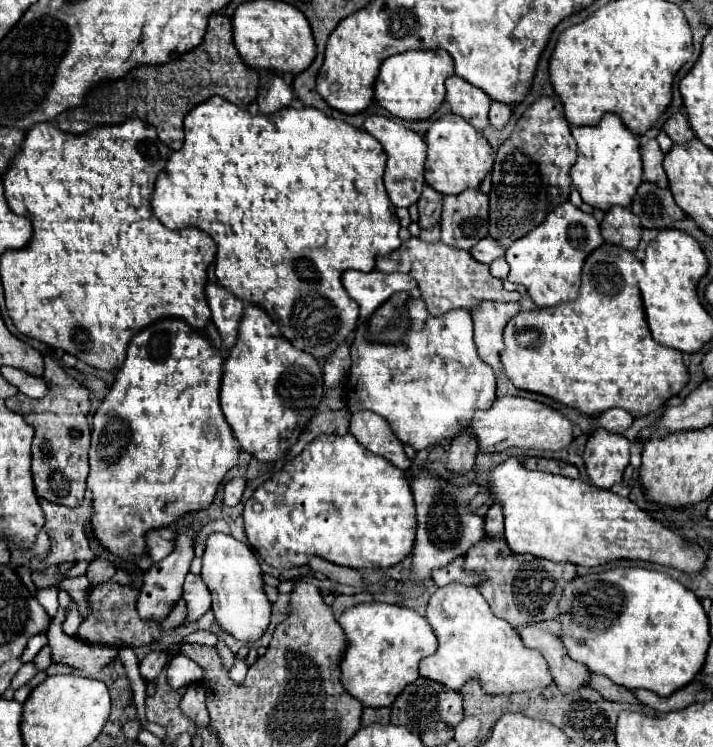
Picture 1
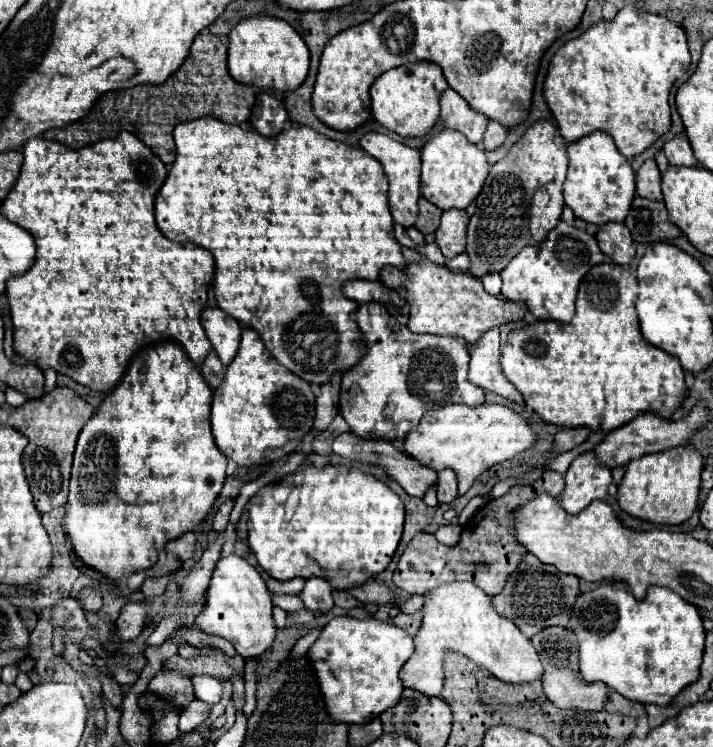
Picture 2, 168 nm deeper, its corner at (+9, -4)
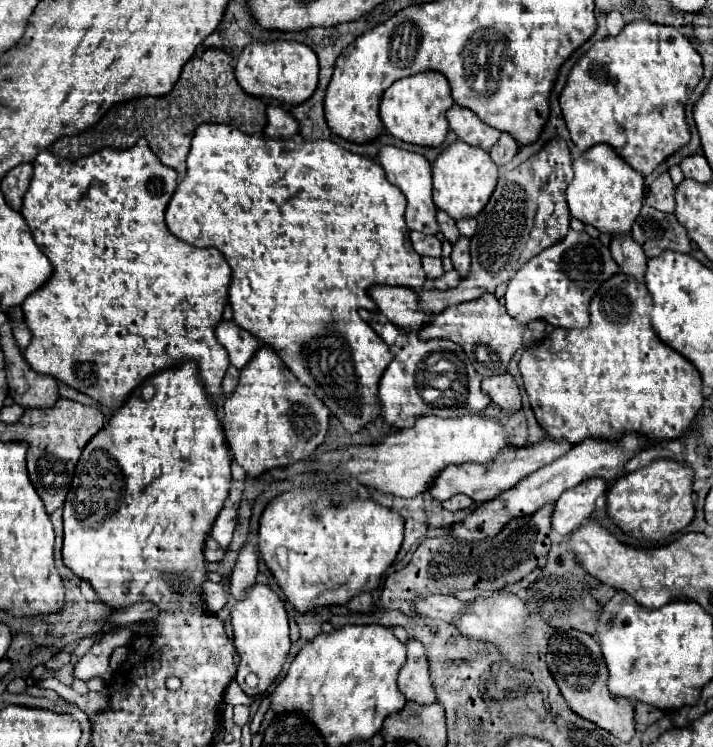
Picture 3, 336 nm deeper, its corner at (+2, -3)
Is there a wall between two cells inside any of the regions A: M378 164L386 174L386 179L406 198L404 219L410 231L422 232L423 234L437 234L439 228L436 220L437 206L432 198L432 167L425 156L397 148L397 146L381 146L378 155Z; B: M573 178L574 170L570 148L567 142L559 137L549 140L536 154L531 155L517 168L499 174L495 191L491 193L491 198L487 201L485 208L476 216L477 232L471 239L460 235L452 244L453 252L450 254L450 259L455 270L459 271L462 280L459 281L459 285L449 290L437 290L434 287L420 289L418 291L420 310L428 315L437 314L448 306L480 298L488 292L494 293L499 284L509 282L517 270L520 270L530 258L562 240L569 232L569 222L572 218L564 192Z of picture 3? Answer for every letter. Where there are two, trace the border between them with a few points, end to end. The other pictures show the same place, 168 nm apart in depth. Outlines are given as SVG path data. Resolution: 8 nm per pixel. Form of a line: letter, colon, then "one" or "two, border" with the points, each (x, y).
A: one
B: two, border (470, 239), (469, 270), (462, 279)

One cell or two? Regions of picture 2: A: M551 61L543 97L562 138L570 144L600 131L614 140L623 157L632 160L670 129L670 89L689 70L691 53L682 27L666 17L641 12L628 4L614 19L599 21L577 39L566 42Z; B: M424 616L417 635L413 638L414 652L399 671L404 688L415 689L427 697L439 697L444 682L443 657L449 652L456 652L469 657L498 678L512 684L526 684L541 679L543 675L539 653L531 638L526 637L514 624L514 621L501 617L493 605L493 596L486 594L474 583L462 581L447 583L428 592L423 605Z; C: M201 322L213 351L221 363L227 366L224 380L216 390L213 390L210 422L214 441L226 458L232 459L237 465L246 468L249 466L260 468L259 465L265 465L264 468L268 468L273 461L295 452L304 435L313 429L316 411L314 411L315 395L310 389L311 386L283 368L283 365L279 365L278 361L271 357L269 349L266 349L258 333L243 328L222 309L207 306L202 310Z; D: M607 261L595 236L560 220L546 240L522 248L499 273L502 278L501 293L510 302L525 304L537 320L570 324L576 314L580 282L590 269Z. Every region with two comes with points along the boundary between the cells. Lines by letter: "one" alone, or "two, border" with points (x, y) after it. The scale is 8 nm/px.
A: one
B: one
C: two, border (243, 328), (237, 351), (227, 366)
D: one

